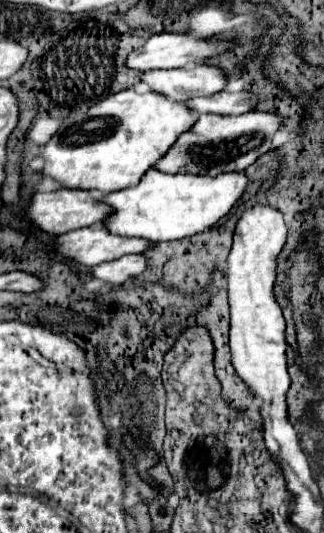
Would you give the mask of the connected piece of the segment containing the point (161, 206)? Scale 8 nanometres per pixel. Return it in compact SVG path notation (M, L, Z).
M149 169L137 185L101 197L101 203L113 209L113 213L105 217L103 227L115 235L141 237L153 243L189 237L213 227L221 217L225 217L233 203L243 195L245 187L247 177L243 173L195 177L167 175L157 169Z

